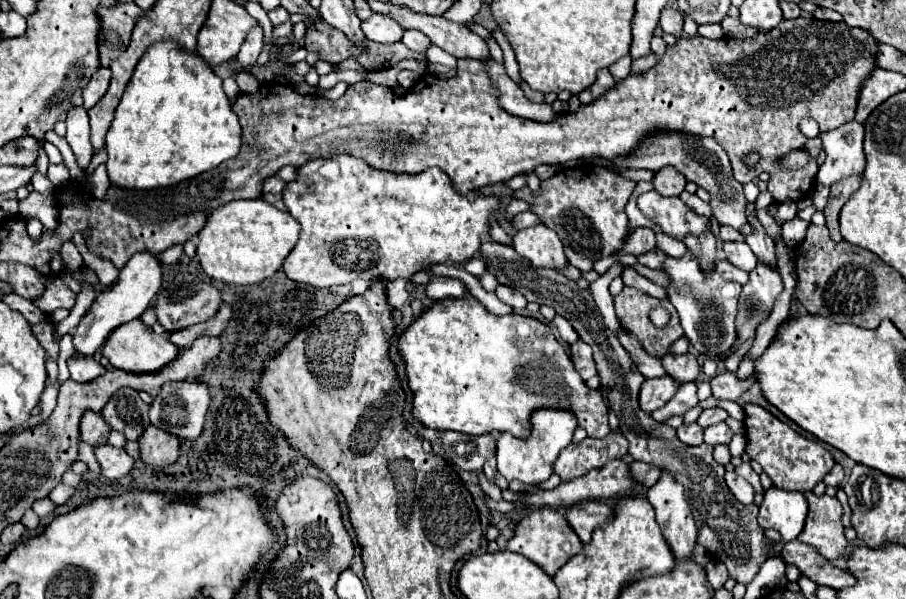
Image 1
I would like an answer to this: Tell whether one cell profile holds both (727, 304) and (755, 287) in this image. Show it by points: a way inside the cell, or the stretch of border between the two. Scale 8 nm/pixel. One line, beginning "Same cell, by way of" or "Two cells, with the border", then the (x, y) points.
Two cells, with the border (732, 348), (737, 338), (735, 321), (736, 316), (738, 315), (738, 304), (743, 285)

